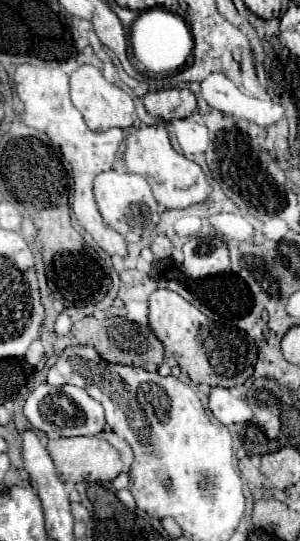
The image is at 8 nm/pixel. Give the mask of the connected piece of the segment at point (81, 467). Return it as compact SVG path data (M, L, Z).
M99 433L93 437L67 437L67 439L51 439L47 443L47 451L55 463L57 475L61 481L113 481L119 473L127 473L133 463L131 447L121 439L121 447L111 445L107 433Z

